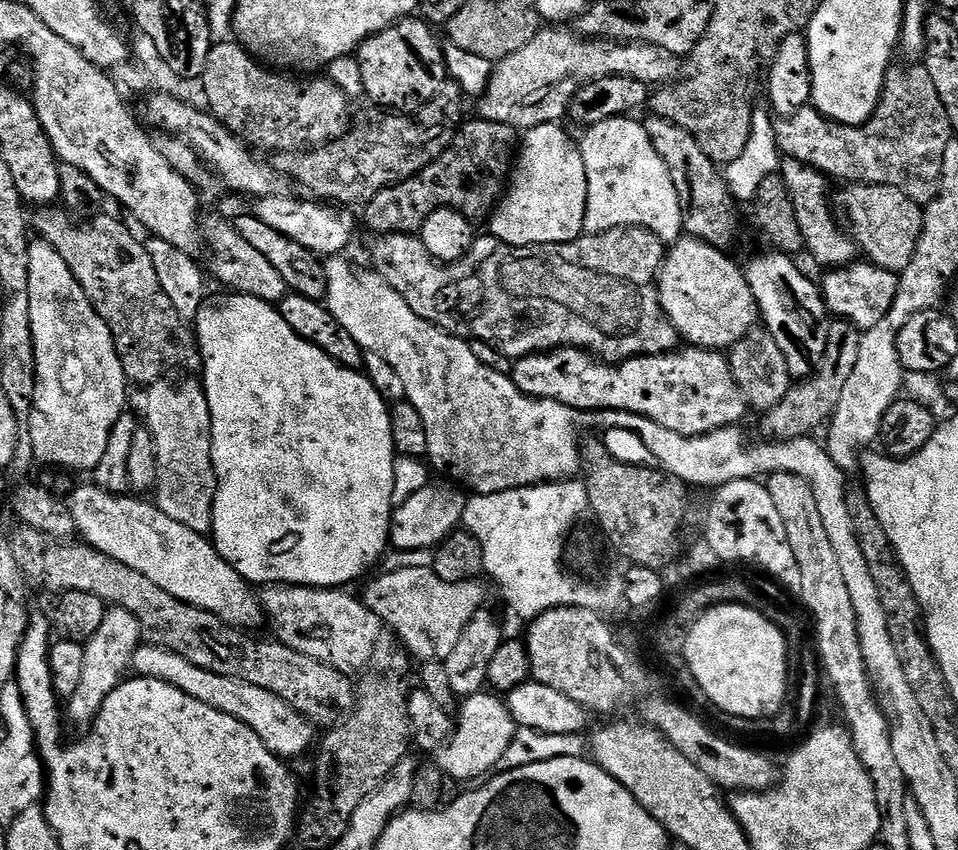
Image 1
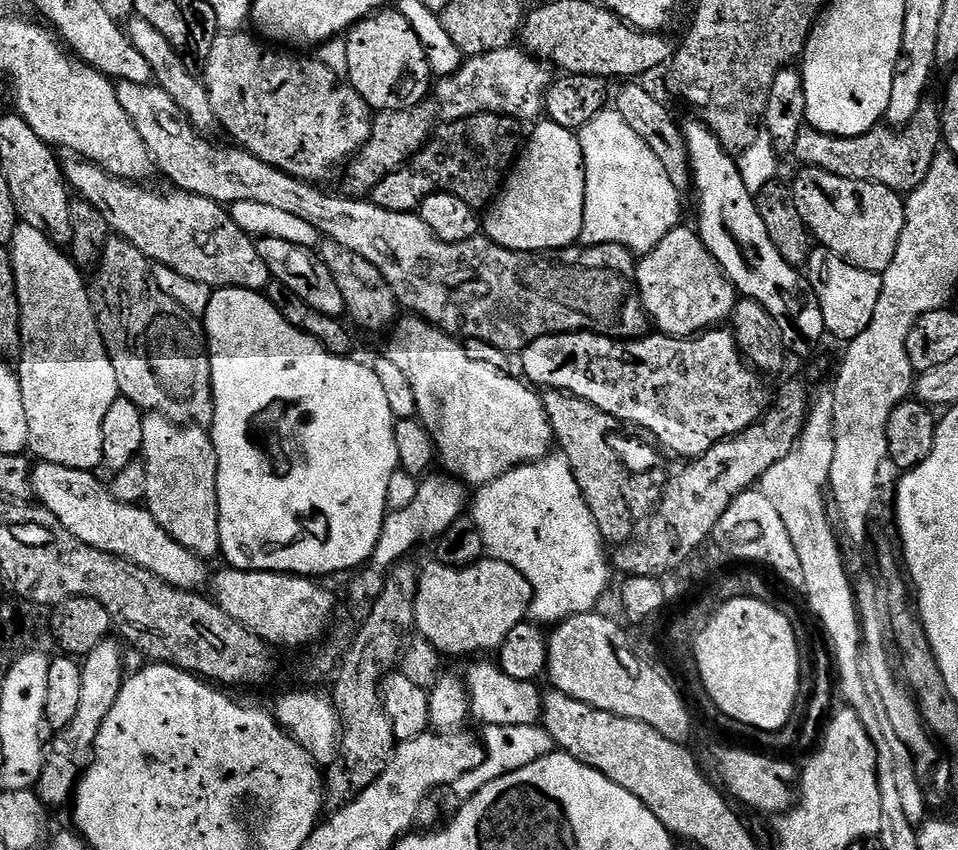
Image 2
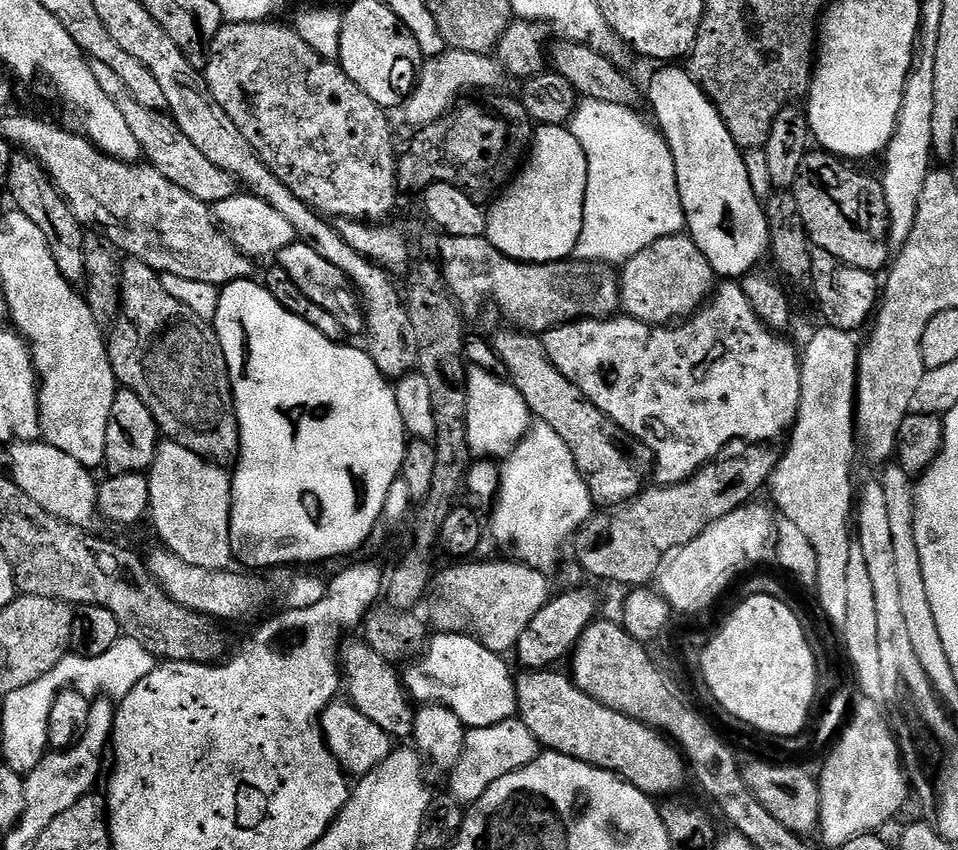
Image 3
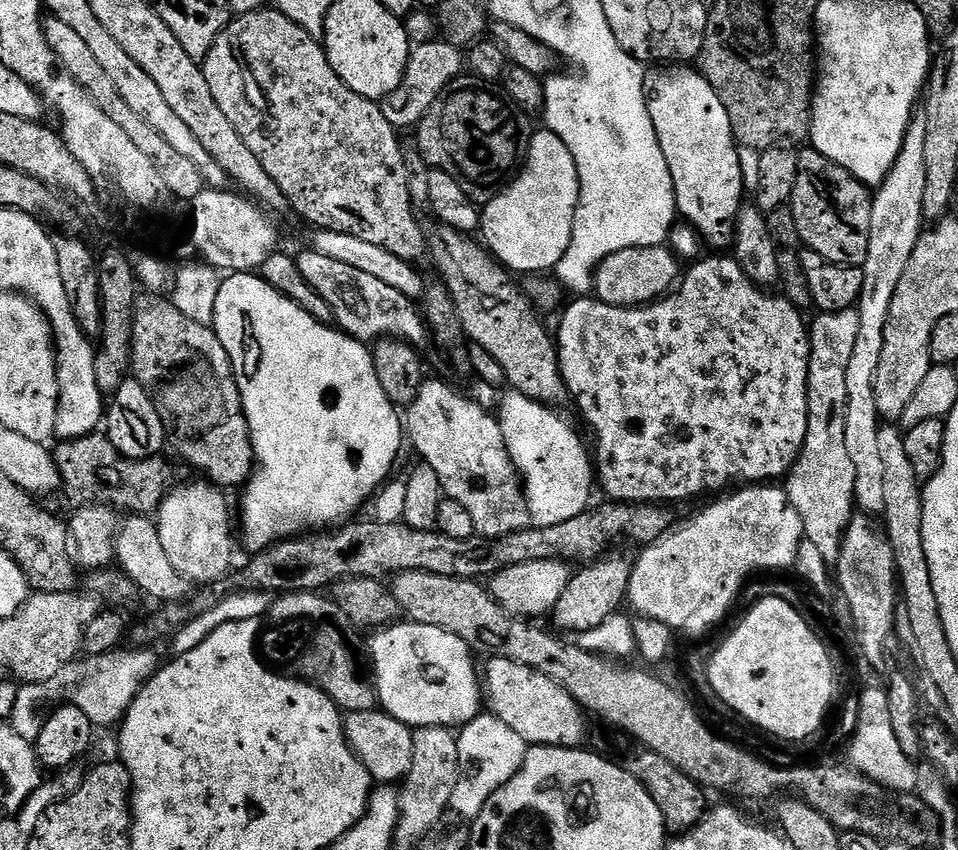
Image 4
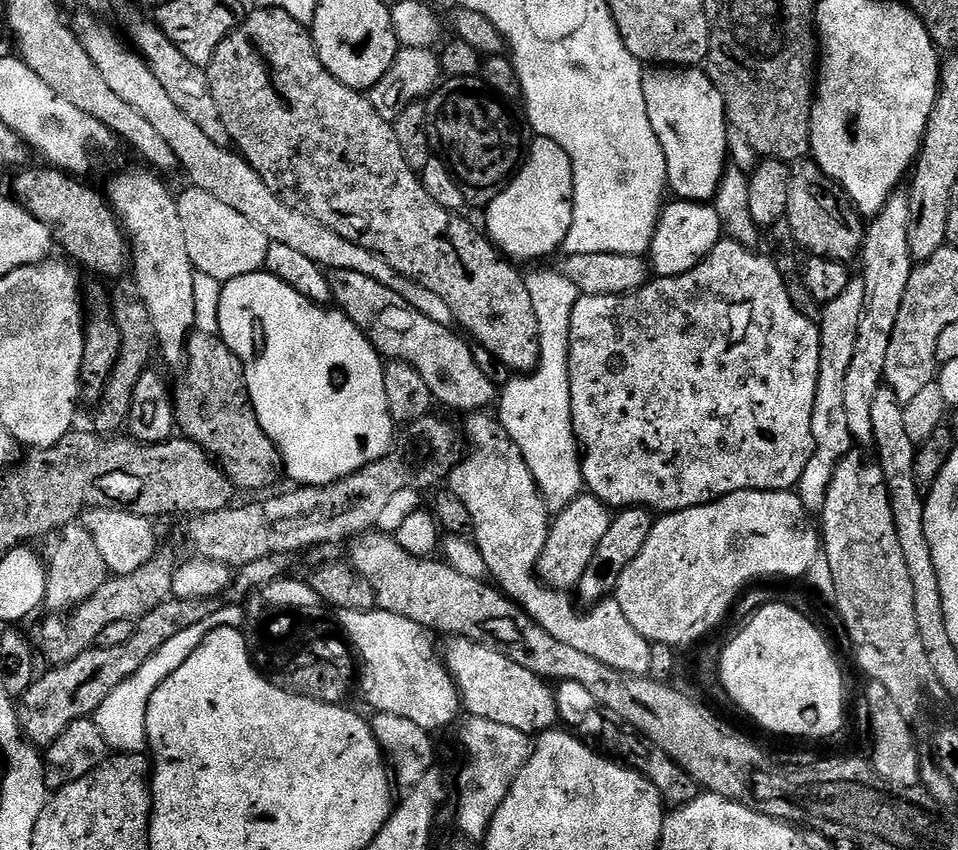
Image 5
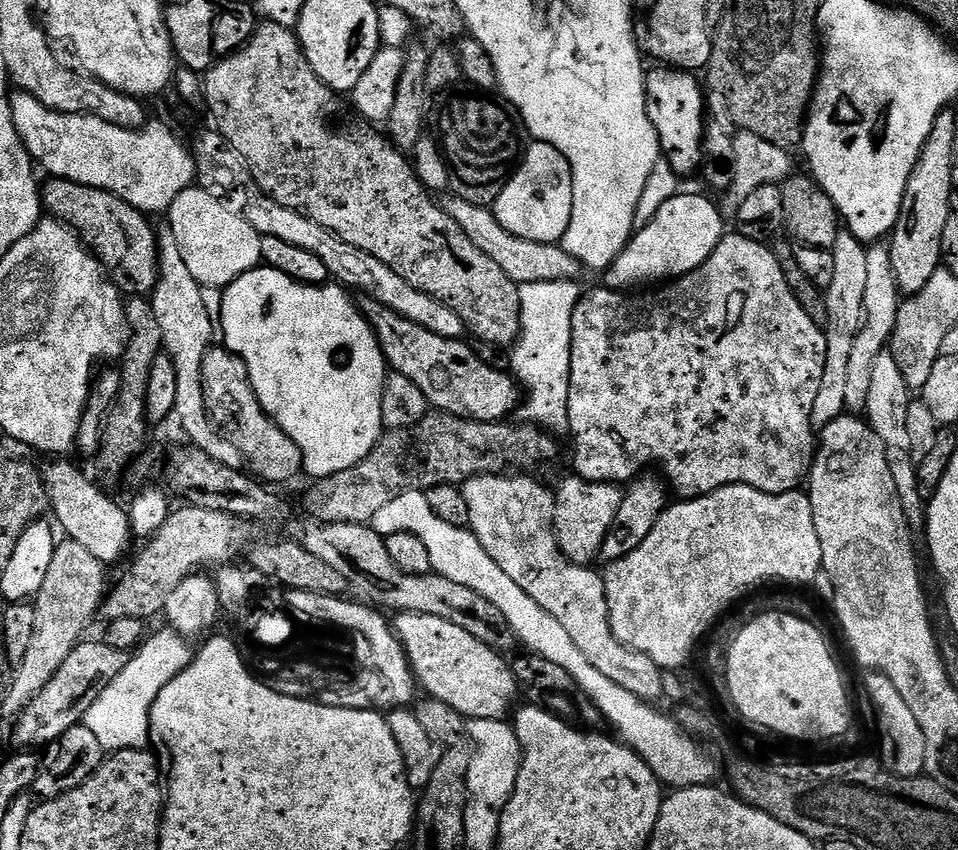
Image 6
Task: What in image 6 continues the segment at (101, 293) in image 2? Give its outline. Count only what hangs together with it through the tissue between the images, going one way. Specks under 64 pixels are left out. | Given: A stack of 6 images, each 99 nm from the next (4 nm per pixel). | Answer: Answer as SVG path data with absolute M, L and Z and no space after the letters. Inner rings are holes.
M223 346L209 348L202 360L202 386L209 420L224 439L238 448L251 475L269 486L280 486L276 484L288 484L304 472L302 450L264 413L242 357Z

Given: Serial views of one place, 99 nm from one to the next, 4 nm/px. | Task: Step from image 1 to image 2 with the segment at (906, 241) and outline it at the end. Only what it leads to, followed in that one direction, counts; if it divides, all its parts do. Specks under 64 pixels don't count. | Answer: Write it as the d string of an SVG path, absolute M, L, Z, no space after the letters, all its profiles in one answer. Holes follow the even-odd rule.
M804 166L799 170L790 187L811 239L850 262L850 266L858 266L858 270L884 273L894 262L894 254L898 254L898 242L906 226L905 197L869 180L842 178L821 168Z

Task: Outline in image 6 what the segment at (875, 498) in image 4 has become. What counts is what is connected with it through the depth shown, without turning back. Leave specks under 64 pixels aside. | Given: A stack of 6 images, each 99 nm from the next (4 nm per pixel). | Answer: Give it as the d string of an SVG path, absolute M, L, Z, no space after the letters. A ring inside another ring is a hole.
M877 242L868 248L866 254L864 321L858 330L858 338L854 338L854 351L850 353L846 377L846 409L852 414L860 414L867 409L870 398L870 373L874 370L874 362L878 362L878 358L889 347L894 334L894 326L898 322L902 293L894 278L894 266L890 266L888 247L887 243Z

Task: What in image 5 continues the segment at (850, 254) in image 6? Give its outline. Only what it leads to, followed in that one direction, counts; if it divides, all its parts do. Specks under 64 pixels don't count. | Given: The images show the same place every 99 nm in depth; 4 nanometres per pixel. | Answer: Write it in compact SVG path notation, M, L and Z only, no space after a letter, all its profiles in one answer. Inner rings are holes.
M849 279L846 290L838 294L830 303L823 305L818 321L820 330L820 357L818 358L818 390L814 394L814 414L812 415L812 457L802 470L798 485L798 495L805 508L819 510L824 507L824 499L832 481L836 464L847 456L854 441L850 426L846 426L845 390L846 373L854 359L854 346L858 338L860 323L866 306L866 286L863 279Z

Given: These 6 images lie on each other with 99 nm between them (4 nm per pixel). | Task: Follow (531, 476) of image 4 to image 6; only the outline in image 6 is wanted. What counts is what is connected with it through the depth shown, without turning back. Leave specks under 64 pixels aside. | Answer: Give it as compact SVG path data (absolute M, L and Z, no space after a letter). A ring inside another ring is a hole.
M576 280L562 282L530 282L520 285L520 337L510 352L510 372L522 389L523 419L553 434L568 427L570 402L570 350L572 319L582 295Z

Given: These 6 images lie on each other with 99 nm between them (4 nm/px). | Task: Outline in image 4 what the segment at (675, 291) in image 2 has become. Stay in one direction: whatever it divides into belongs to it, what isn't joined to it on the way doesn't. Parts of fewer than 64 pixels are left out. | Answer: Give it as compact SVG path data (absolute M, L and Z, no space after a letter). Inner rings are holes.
M650 246L622 250L618 254L610 254L596 267L594 296L610 306L639 308L667 296L681 276L681 261L671 247Z

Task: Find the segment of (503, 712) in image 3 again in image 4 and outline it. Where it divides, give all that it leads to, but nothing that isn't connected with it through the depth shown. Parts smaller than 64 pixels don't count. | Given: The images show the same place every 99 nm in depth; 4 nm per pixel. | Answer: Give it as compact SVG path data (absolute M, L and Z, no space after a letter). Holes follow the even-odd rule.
M397 622L395 624L387 625L379 630L373 631L371 633L372 641L368 644L368 652L370 655L372 655L372 672L371 675L374 677L374 687L376 689L376 699L378 701L379 707L383 709L385 712L389 712L391 716L394 718L398 718L398 722L402 722L403 724L407 724L409 728L415 730L417 728L451 728L455 729L457 726L463 726L478 716L481 715L482 712L482 676L481 673L478 671L478 664L476 668L476 660L474 657L473 649L469 648L468 644L466 642L462 642L462 638L458 638L458 634L450 634L446 630L438 630L438 626L426 626L425 624L414 624L411 622Z

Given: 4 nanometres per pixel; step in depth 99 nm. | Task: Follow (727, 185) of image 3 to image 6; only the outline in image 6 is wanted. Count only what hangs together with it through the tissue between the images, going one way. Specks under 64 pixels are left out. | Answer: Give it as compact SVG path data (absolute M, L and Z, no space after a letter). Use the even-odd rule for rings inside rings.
M656 66L656 69L649 71L644 78L644 89L646 90L646 106L648 107L648 113L650 114L650 122L654 122L654 130L658 134L658 142L660 143L661 153L666 157L666 164L673 168L680 176L688 176L696 167L699 166L700 160L705 159L704 155L704 122L706 119L706 95L704 96L705 89L702 87L700 89L700 84L696 81L697 77L690 72L682 72L678 68L673 68L671 66Z

